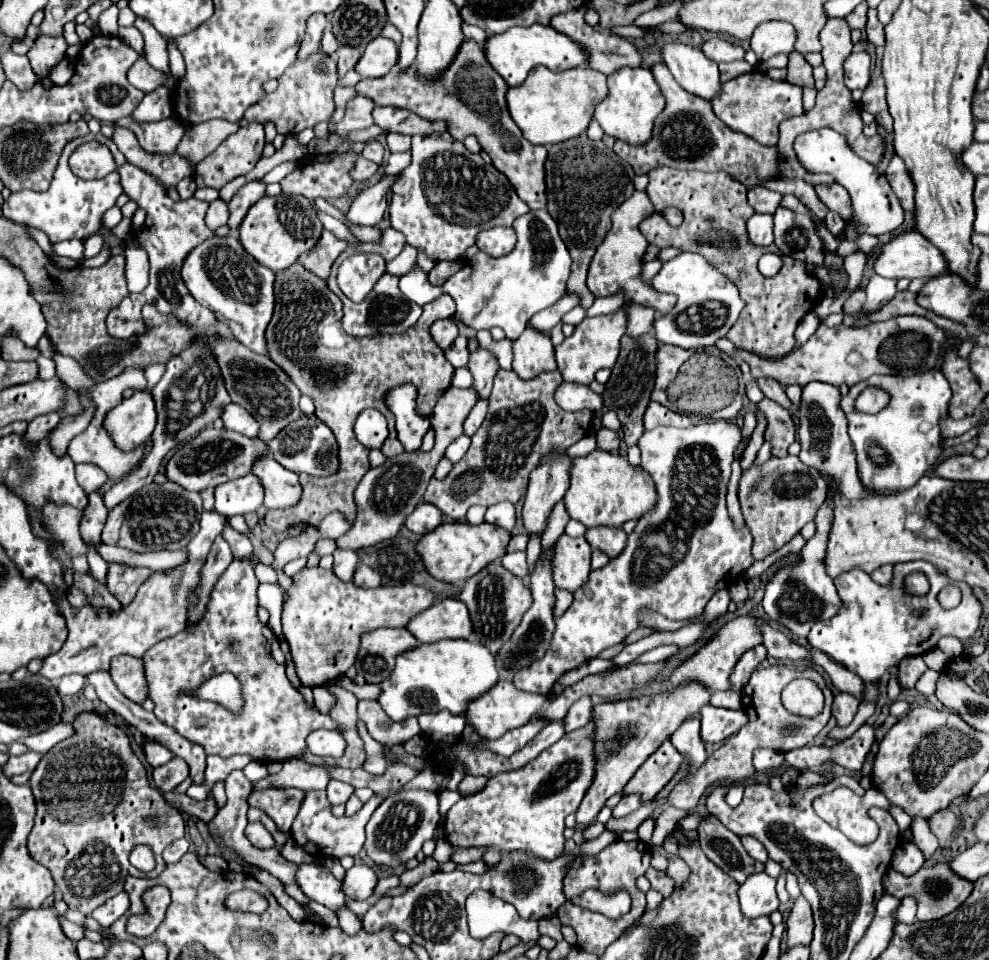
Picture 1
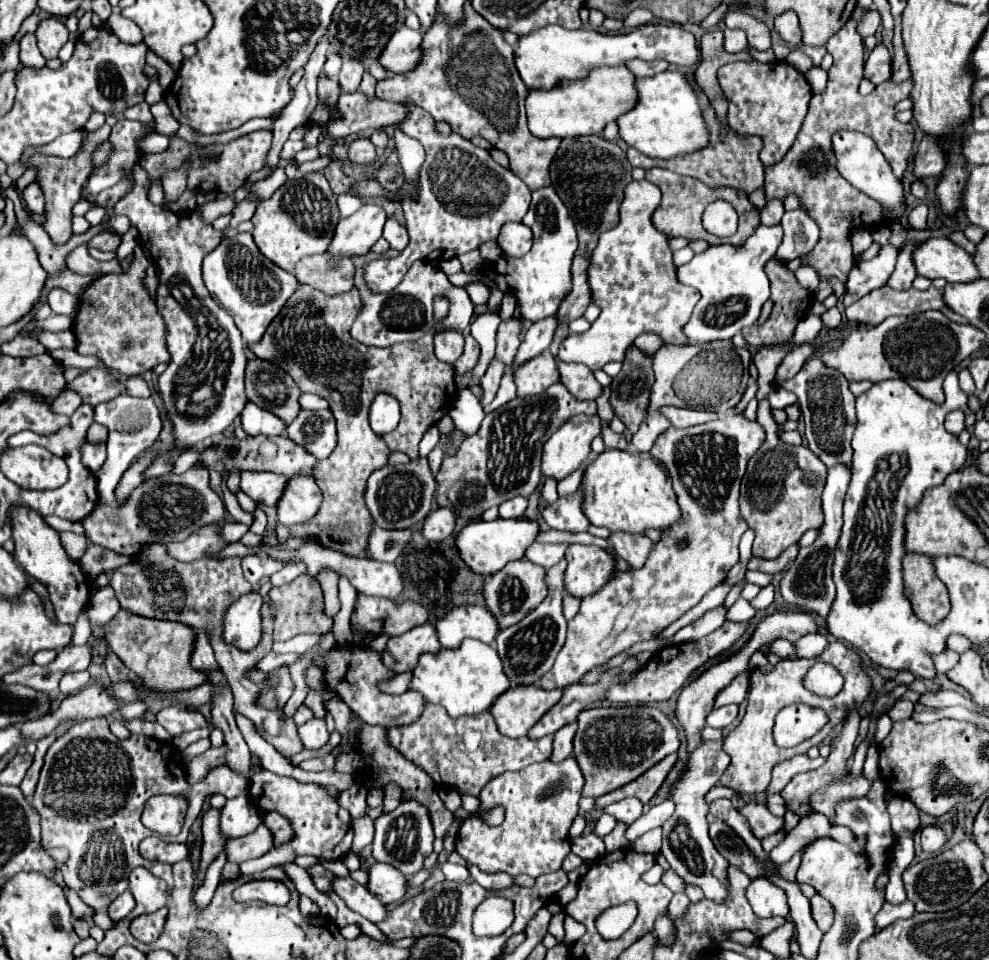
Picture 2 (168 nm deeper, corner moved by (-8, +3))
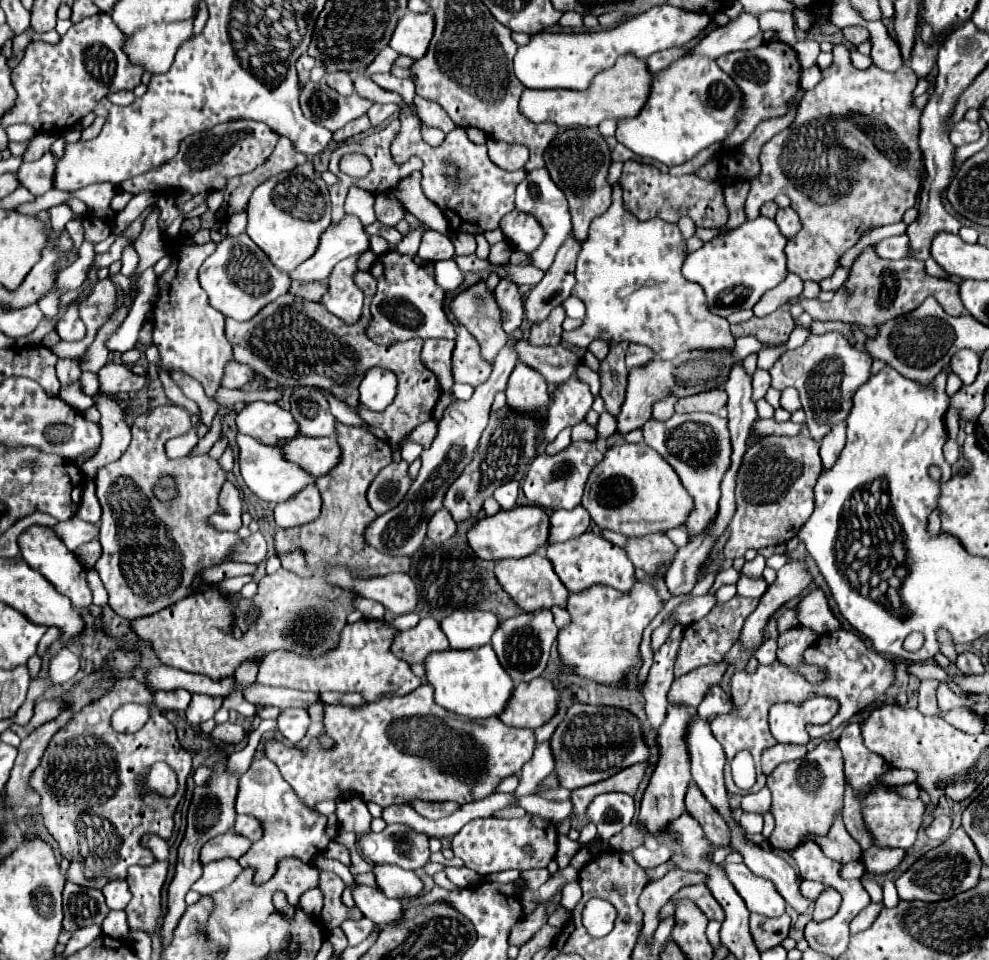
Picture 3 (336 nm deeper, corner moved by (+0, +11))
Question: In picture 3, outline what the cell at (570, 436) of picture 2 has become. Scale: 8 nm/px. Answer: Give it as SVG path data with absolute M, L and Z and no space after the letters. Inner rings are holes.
M577 375L569 377L565 383L555 385L551 391L545 439L553 441L561 429L573 427L583 421L587 411L591 409L591 403L593 395L589 391L589 385L579 381Z

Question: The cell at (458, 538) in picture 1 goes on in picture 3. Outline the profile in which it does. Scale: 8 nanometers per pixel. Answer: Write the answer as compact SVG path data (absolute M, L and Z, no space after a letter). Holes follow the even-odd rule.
M517 505L509 511L499 511L497 515L483 517L471 531L469 531L469 545L473 545L473 551L479 557L485 559L519 559L537 553L541 547L547 545L549 539L549 515L541 507L531 505Z

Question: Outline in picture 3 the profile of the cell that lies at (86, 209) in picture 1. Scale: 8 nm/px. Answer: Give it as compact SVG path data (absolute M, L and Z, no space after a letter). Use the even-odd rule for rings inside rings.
M47 151L37 161L23 163L17 171L21 185L27 187L35 197L47 193L53 187L53 163L55 163L55 157L51 151Z

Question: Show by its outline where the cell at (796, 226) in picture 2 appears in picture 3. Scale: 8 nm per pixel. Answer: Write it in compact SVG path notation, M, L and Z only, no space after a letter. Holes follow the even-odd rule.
M791 207L779 209L779 211L777 211L777 217L775 217L775 223L777 223L777 227L781 229L781 233L783 233L787 239L793 237L793 233L797 233L797 229L801 229L799 217L797 217L797 213L795 213Z

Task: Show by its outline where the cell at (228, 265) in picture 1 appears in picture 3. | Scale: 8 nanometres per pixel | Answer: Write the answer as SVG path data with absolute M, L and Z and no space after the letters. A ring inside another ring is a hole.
M245 233L239 237L225 237L217 243L215 253L199 269L199 283L209 295L211 305L235 321L249 321L267 303L285 295L291 285L289 275L281 273Z

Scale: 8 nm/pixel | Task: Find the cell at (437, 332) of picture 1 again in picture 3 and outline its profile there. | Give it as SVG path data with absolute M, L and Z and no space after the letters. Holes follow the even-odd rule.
M425 341L421 351L423 365L435 373L437 383L443 391L451 391L453 375L451 375L451 353L455 349L455 341Z

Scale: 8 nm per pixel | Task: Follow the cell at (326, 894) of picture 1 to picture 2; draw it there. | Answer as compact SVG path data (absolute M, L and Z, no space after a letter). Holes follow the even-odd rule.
M333 877L331 889L347 903L347 907L351 911L363 915L365 919L369 919L373 923L385 919L385 905L377 897L373 897L367 891L367 887L359 885L351 877Z

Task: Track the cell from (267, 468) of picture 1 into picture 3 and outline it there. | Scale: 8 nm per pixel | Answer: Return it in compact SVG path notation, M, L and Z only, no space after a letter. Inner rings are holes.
M315 485L303 489L293 501L279 503L275 507L275 521L279 529L291 529L299 525L307 525L321 515L323 499Z

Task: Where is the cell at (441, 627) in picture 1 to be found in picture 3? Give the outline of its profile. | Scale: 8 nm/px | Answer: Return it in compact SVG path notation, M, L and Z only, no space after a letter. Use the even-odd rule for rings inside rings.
M457 611L441 621L451 649L477 649L487 645L497 625L497 617L489 611Z

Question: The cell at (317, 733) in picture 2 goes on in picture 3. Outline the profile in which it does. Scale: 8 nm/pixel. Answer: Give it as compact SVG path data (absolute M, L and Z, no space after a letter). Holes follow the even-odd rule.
M285 709L277 717L277 729L293 745L297 745L305 737L309 723L311 719L305 709Z

